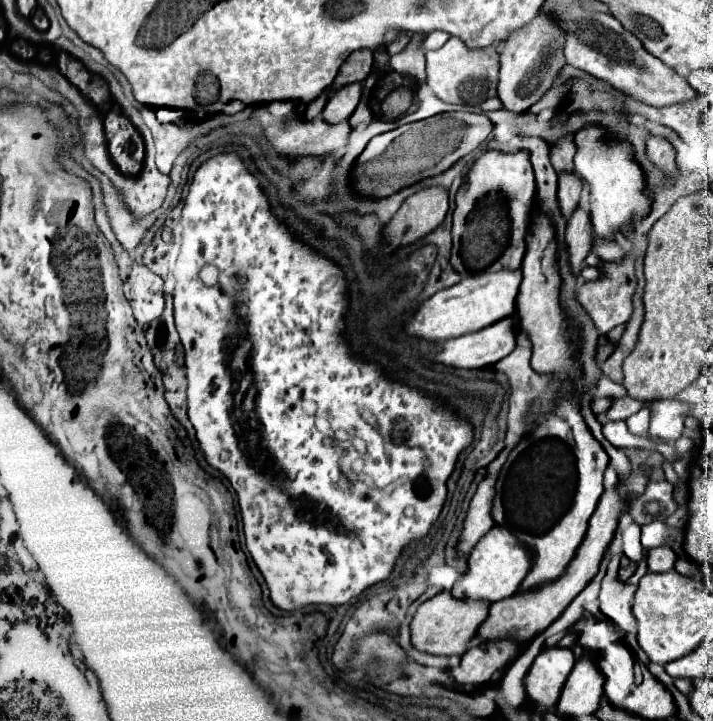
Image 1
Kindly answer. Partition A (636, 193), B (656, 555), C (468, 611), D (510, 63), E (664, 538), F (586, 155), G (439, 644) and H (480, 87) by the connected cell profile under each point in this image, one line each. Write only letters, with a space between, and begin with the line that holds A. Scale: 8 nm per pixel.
A F
B
C G
D
E
H

